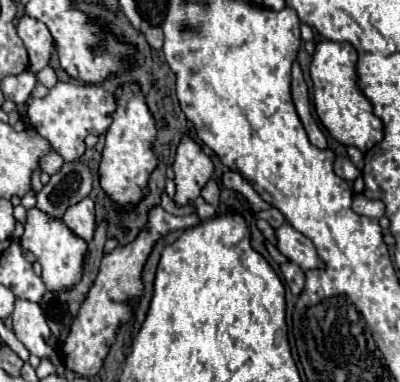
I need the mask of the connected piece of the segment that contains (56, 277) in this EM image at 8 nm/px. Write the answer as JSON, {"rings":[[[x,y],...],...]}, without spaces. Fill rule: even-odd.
{"rings":[[[31,208],[27,212],[27,226],[25,234],[21,238],[21,246],[25,250],[31,250],[41,264],[41,280],[45,282],[49,292],[61,292],[71,290],[83,276],[83,260],[85,260],[85,242],[77,238],[61,220],[53,220],[45,216],[41,210]]]}

